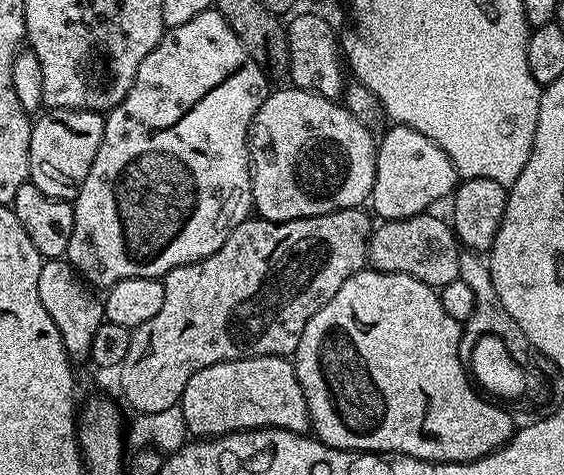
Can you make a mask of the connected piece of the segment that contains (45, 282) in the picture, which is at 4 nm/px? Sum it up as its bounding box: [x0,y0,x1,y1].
[40,259,104,359]

